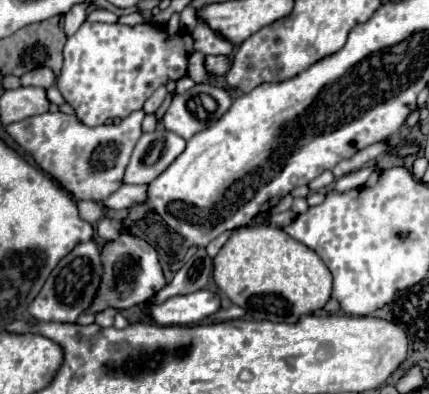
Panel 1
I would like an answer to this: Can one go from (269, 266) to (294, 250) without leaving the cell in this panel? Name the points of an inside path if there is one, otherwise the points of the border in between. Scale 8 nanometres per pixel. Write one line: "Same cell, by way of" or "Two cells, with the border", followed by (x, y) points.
Same cell, by way of (290, 245)

